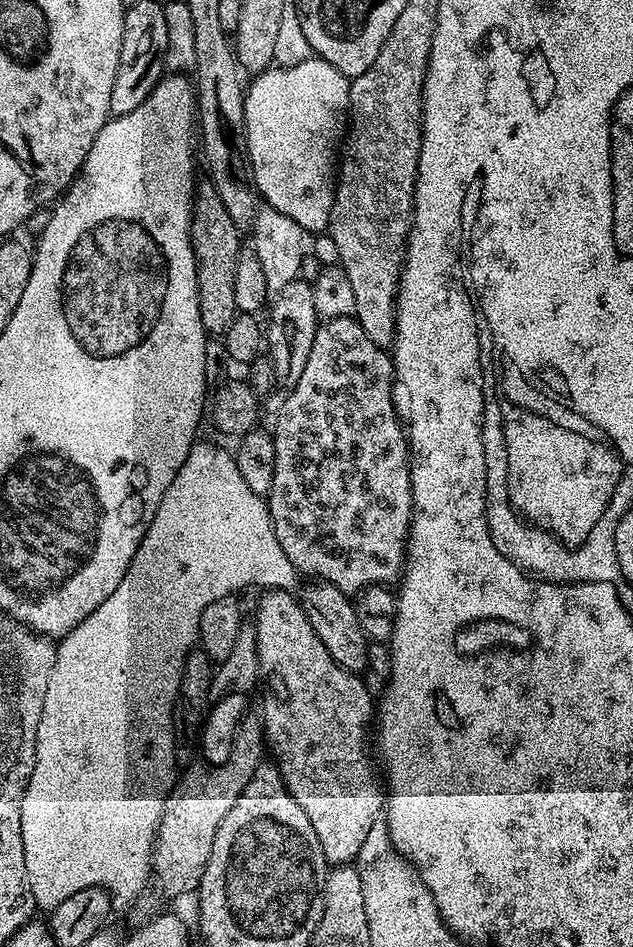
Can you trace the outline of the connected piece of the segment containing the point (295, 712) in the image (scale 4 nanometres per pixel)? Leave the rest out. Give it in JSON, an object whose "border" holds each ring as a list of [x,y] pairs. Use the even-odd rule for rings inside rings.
{"border":[[[271,591],[257,602],[254,623],[259,683],[262,688],[264,684],[264,739],[271,755],[272,752],[276,755],[274,763],[286,790],[294,802],[302,806],[306,818],[310,818],[310,826],[314,826],[314,834],[318,834],[318,842],[322,842],[329,865],[348,866],[359,857],[362,842],[366,842],[366,834],[370,834],[370,826],[381,819],[386,808],[386,792],[370,751],[374,696],[372,700],[357,673],[346,671],[341,664],[334,662],[334,658],[330,658],[330,650],[326,650],[318,634],[314,634],[297,597],[292,592]]]}

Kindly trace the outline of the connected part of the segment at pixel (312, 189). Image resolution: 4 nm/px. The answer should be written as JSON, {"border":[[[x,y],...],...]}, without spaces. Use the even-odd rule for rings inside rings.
{"border":[[[313,58],[289,68],[269,67],[253,80],[256,81],[253,84],[251,81],[244,93],[244,131],[250,175],[259,195],[265,205],[289,215],[305,233],[323,233],[332,213],[334,165],[337,163],[338,149],[346,132],[346,121],[350,116],[349,77],[343,76],[326,61]]]}

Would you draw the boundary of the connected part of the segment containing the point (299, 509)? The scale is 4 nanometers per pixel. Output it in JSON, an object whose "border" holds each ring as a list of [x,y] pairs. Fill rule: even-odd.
{"border":[[[339,316],[333,320],[324,320],[314,334],[314,346],[310,350],[310,358],[306,358],[306,370],[302,370],[302,378],[298,378],[296,385],[285,395],[288,397],[280,404],[276,428],[271,429],[274,438],[274,482],[270,482],[266,503],[278,546],[286,550],[286,558],[290,558],[297,573],[305,572],[308,578],[333,584],[338,590],[349,594],[359,594],[373,586],[395,585],[404,570],[404,558],[409,545],[408,534],[412,530],[412,469],[406,428],[396,412],[393,391],[392,357],[385,349],[374,346],[370,338],[366,338],[366,330],[362,330],[356,317]]]}

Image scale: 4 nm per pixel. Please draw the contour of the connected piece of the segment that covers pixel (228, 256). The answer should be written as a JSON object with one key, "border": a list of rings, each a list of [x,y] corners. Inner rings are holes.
{"border":[[[204,182],[197,187],[192,201],[192,249],[196,263],[196,285],[198,286],[198,310],[202,326],[209,337],[223,337],[238,315],[236,307],[236,269],[240,267],[241,229],[226,214],[222,198],[212,183]]]}

